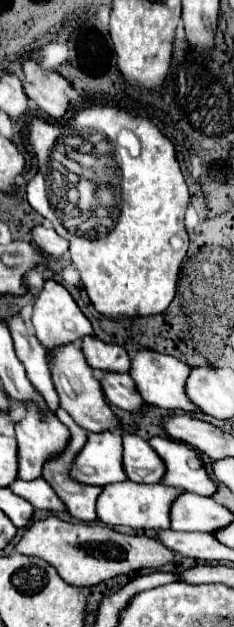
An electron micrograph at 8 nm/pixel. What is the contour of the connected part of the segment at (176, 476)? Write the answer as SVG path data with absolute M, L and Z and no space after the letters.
M159 436L151 438L149 444L165 464L165 474L161 478L163 484L201 496L211 496L217 490L203 462L187 444Z

